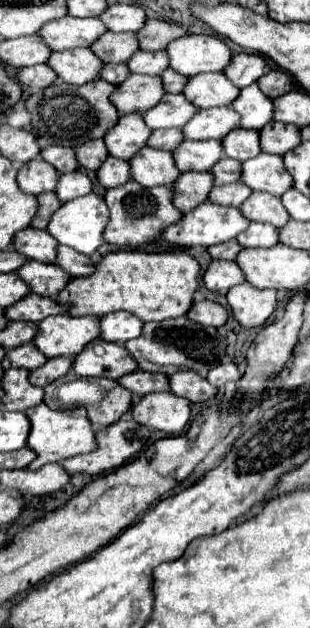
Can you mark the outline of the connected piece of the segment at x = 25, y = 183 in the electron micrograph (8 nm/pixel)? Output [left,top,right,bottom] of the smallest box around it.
[17,158,57,194]

